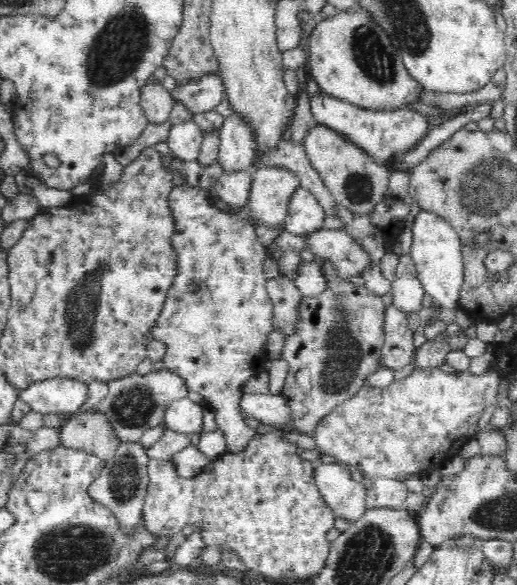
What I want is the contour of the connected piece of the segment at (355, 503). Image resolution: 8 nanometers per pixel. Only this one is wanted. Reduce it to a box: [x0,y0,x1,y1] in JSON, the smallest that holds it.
[315,464,366,524]

